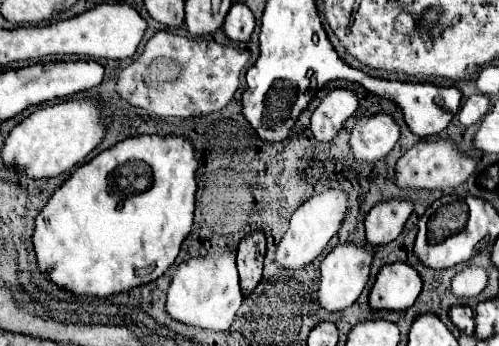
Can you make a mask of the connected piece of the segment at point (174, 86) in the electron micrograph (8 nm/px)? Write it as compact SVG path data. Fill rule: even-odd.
M158 31L146 45L144 51L118 75L116 91L118 95L134 107L142 107L160 117L196 117L210 115L226 107L240 85L240 71L248 63L248 51L238 51L234 47L218 45L216 41L204 39L188 39L180 35L172 35L168 31Z

